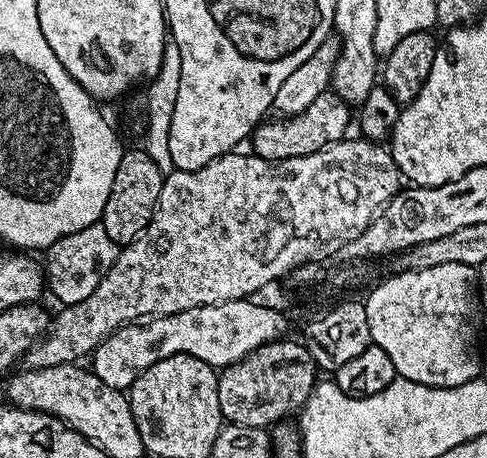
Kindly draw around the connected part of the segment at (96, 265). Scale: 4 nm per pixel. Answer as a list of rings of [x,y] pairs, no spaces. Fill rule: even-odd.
[[[94,222],[69,236],[62,236],[47,247],[44,261],[46,286],[61,305],[71,306],[90,296],[104,278],[120,253],[119,243],[112,240],[101,222]]]

